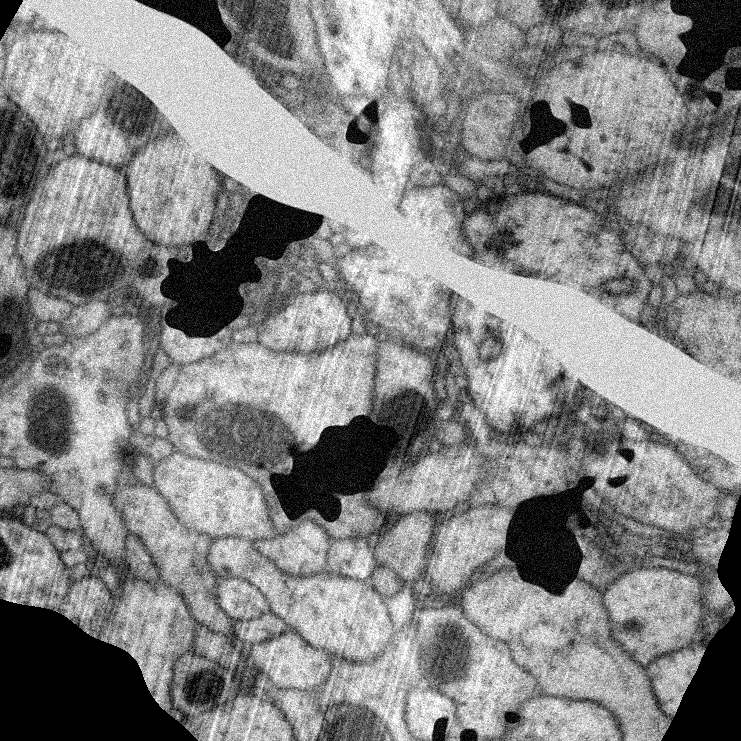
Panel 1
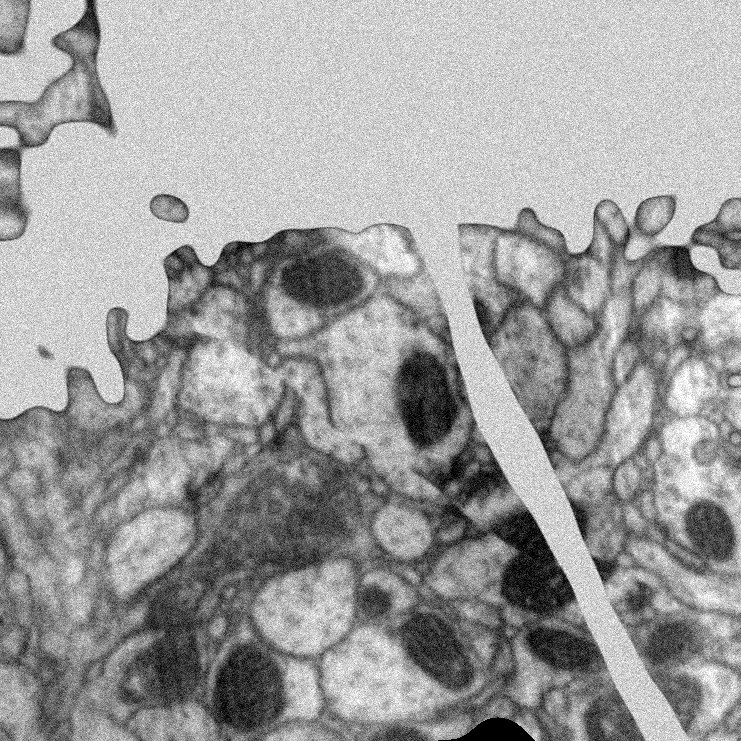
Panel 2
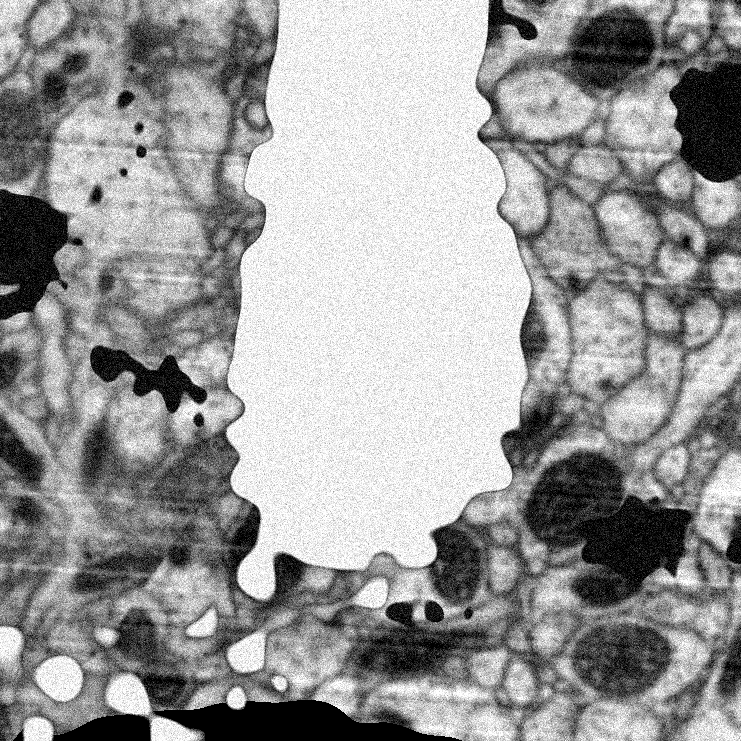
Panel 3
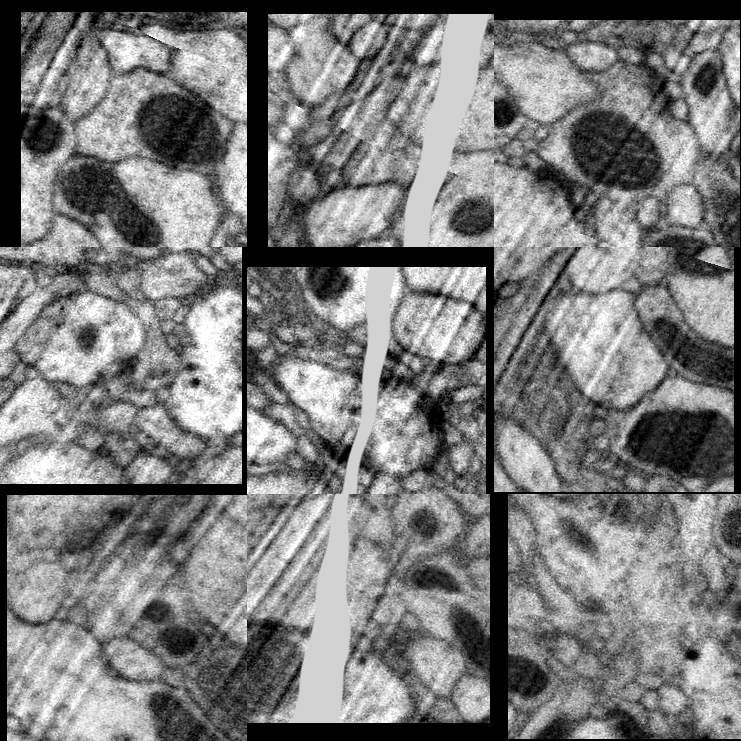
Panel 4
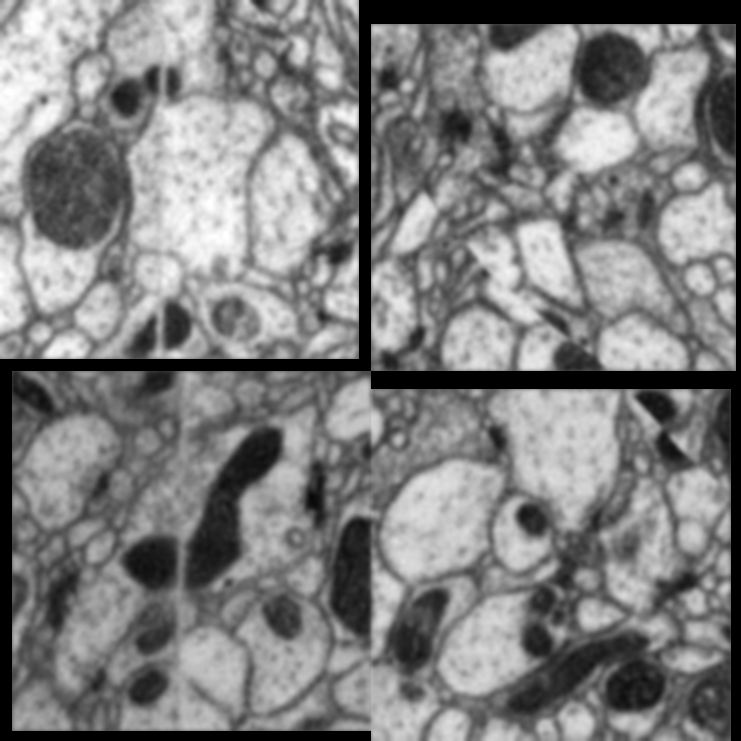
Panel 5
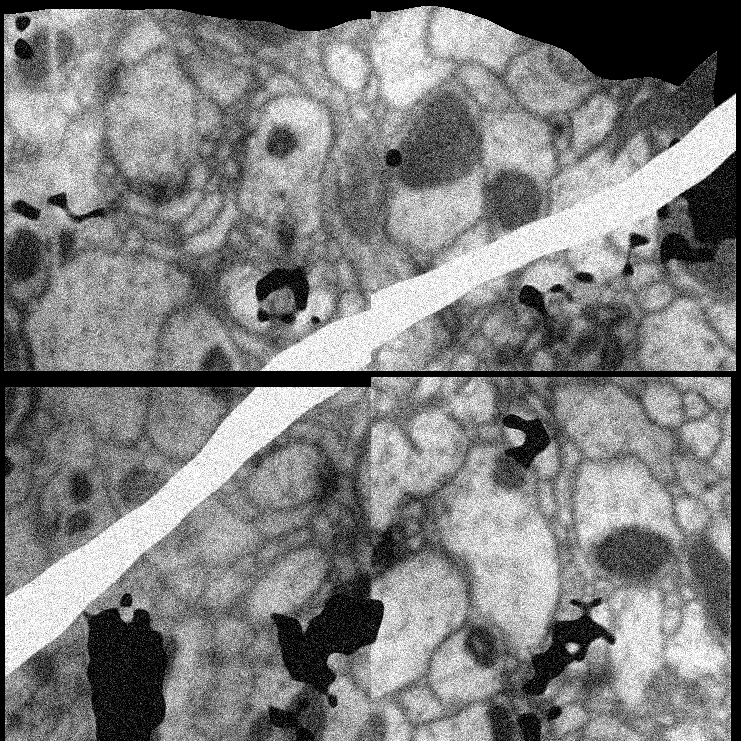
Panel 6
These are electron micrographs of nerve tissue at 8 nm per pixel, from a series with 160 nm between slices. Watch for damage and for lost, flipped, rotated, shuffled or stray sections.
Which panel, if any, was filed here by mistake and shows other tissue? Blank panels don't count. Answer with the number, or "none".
none

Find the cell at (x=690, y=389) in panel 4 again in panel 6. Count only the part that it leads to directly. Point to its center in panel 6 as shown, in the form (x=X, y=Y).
(x=314, y=709)

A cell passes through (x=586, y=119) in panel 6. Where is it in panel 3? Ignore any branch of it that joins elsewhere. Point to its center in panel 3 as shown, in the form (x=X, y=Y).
(x=690, y=29)

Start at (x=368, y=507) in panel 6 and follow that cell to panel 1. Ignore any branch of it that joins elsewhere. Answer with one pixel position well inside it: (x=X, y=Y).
(x=314, y=322)

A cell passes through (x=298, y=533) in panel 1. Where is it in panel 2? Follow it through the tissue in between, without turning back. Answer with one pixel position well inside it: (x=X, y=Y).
(x=524, y=263)

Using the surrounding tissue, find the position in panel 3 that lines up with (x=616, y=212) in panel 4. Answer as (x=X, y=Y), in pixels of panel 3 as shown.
(x=513, y=495)

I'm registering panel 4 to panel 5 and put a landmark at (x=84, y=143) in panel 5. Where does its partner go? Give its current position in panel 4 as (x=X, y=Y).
(x=215, y=674)

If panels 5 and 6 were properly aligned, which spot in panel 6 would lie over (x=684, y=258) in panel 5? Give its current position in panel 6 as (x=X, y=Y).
(x=646, y=393)

